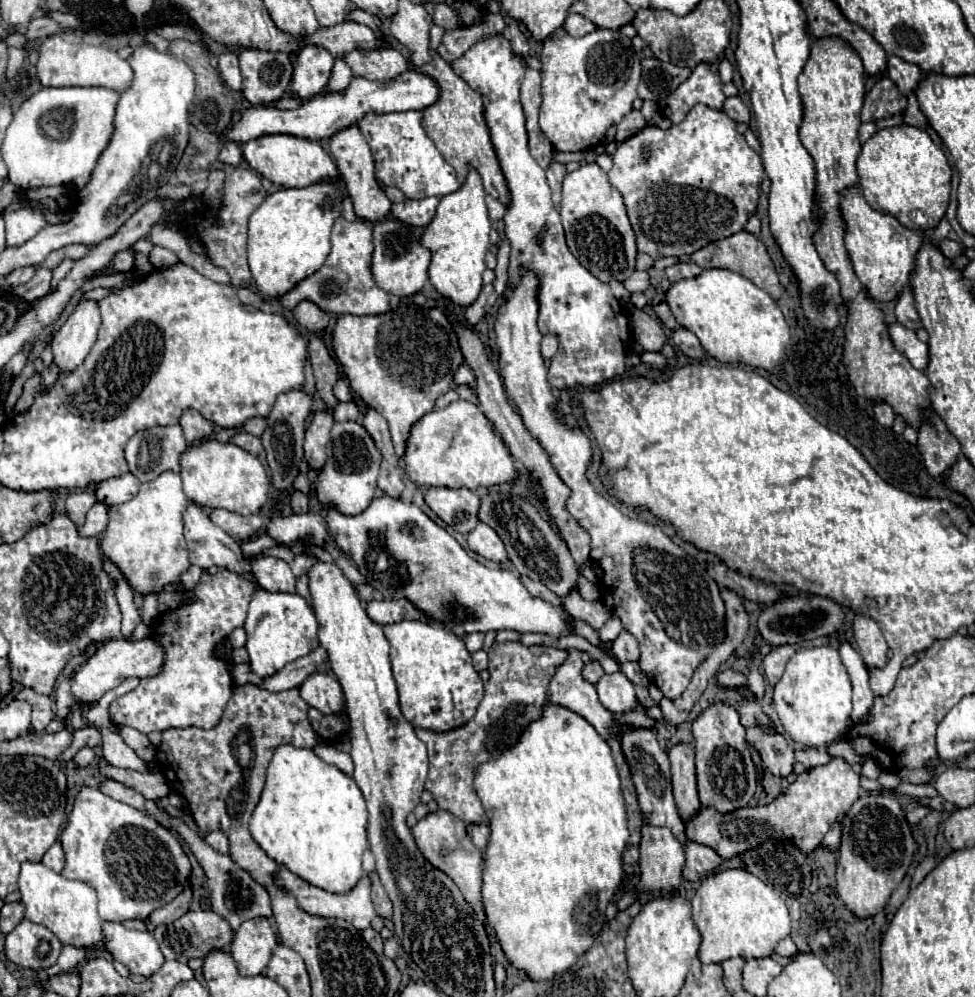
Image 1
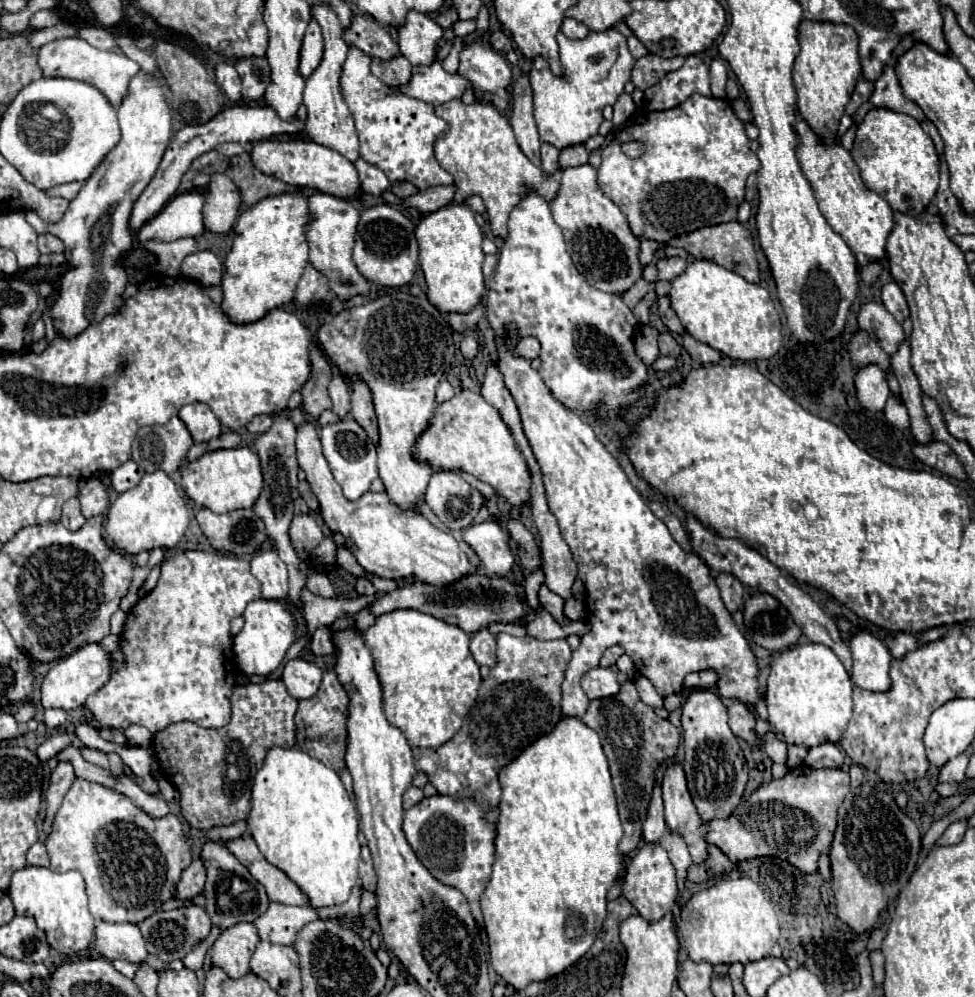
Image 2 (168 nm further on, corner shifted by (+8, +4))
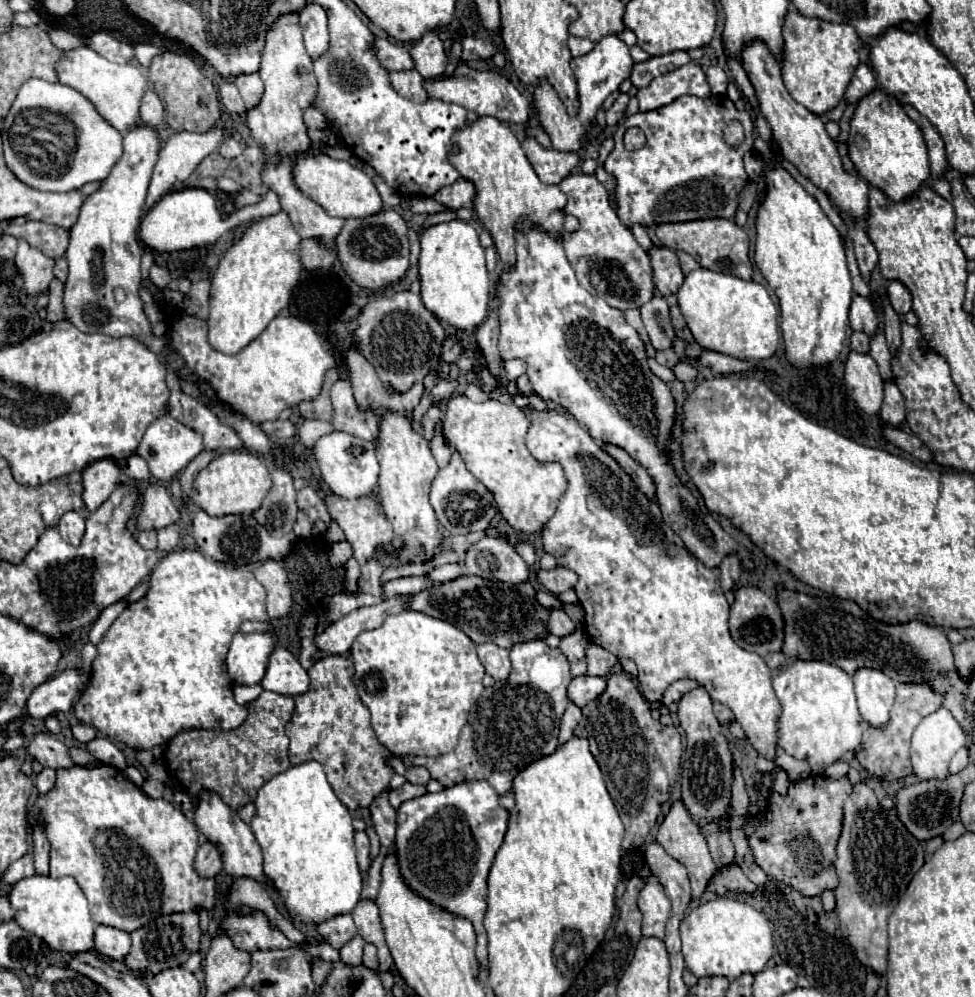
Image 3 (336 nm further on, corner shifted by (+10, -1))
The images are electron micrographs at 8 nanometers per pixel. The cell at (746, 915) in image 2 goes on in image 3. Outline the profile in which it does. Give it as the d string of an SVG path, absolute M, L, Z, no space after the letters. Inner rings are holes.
M716 898L694 908L682 920L680 936L686 968L698 978L722 974L728 980L734 980L746 972L756 974L764 970L766 962L774 954L772 930L766 916L748 902L734 898Z

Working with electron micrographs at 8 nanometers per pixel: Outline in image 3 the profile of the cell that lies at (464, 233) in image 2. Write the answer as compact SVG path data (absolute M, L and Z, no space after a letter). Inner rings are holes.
M450 220L424 228L420 236L420 284L424 306L440 320L458 330L480 326L488 314L490 278L484 264L484 248L472 224Z

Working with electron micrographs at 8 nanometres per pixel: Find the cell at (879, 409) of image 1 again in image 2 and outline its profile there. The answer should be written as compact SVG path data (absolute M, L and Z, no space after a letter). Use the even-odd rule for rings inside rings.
M866 365L856 371L854 375L854 385L856 385L856 397L860 405L868 411L882 411L884 403L890 395L886 377L878 365Z

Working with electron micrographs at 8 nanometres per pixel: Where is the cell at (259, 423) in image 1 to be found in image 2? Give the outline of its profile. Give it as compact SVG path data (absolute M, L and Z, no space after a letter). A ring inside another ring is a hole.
M256 415L250 423L248 423L248 431L250 433L266 433L272 425L272 415Z

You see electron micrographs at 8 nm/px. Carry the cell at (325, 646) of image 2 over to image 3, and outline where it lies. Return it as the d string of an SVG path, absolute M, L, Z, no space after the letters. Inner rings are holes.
M394 596L390 600L382 600L374 606L364 606L364 608L358 608L358 610L346 614L338 622L332 622L324 632L316 634L314 646L326 654L338 654L338 656L348 654L354 638L360 632L374 630L374 628L382 626L386 616L402 612L404 598L408 598L408 596Z

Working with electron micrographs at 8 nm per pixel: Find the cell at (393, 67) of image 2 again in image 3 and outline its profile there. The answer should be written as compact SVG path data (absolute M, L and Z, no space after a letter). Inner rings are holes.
M400 70L400 72L388 72L392 88L414 102L424 102L428 100L428 94L424 90L424 78L416 70Z

